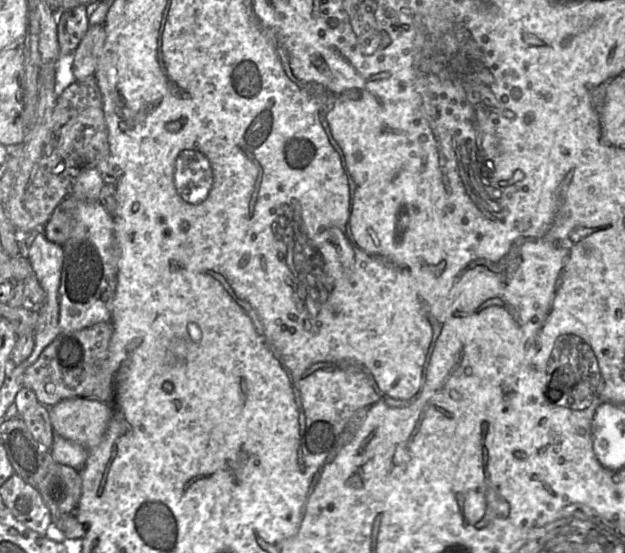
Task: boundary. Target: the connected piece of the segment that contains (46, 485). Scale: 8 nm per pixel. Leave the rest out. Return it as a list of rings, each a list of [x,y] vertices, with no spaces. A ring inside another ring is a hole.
[[[56,463],[35,488],[51,513],[52,525],[63,532],[65,520],[77,509],[81,497],[82,480],[79,472]]]

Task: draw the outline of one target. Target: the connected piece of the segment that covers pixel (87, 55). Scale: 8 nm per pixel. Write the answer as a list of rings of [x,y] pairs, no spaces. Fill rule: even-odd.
[[[103,24],[90,25],[75,51],[73,75],[76,81],[93,76],[106,39]]]

